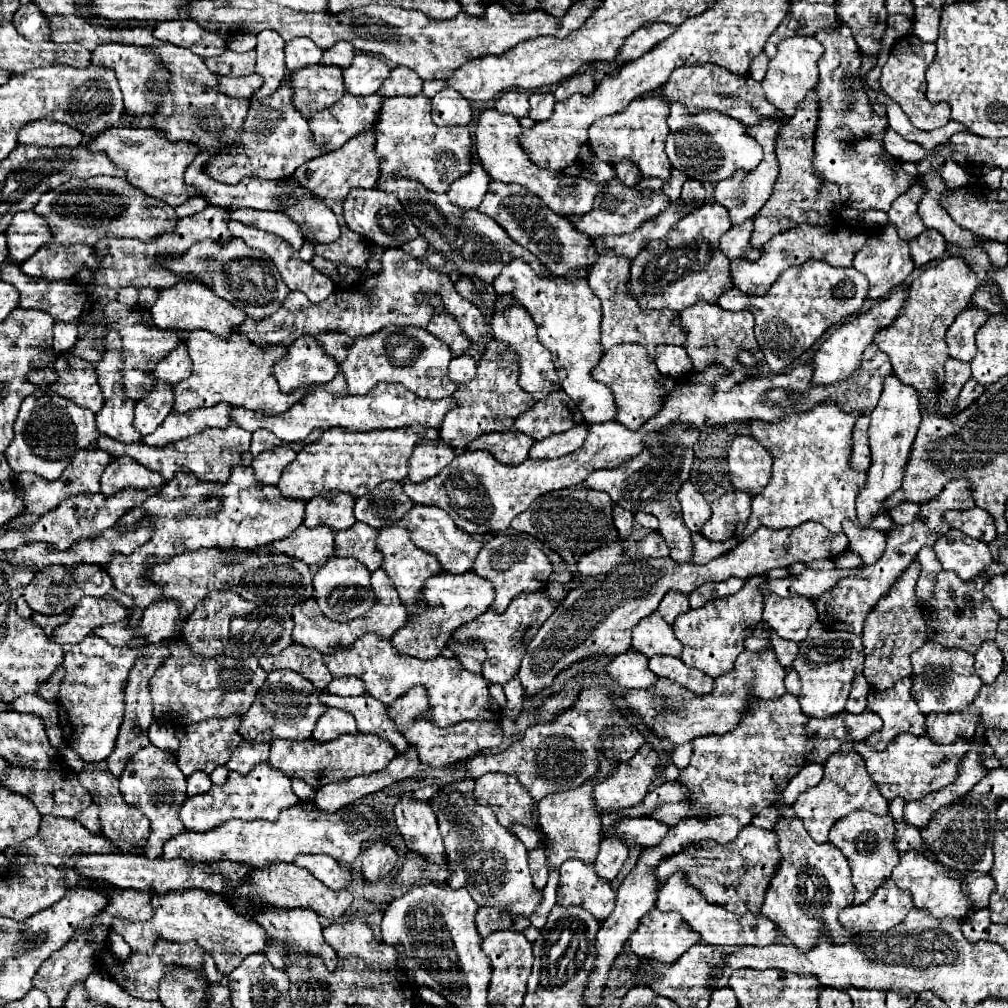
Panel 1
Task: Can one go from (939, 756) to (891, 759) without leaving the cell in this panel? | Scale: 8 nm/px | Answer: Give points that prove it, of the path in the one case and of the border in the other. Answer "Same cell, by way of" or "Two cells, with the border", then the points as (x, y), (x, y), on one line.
Same cell, by way of (928, 747), (896, 753)

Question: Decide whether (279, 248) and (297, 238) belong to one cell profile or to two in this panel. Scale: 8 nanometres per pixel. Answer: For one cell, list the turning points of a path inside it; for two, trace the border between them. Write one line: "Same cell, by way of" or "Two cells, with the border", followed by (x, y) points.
Two cells, with the border (230, 220), (240, 221), (245, 225), (280, 235), (287, 243), (290, 243), (298, 250)

